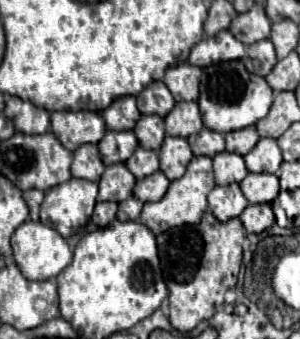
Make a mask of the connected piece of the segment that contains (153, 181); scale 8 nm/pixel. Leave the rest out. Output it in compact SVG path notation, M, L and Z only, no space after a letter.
M158 171L158 173L150 175L150 177L144 177L144 179L136 181L134 197L140 199L140 201L144 201L144 203L148 203L148 201L160 201L166 195L168 185L170 185L168 177L162 171Z

